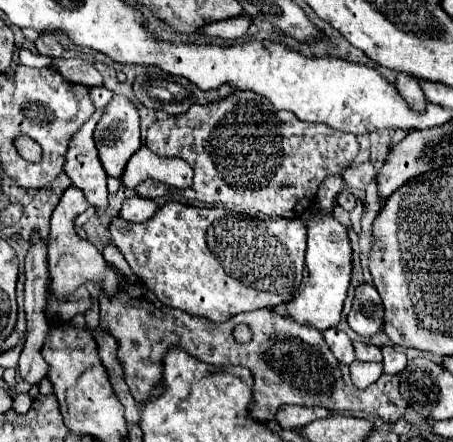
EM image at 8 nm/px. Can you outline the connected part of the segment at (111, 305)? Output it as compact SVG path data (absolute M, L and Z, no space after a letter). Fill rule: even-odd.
M121 275L121 287L117 297L99 297L101 329L115 337L119 351L117 359L123 367L125 383L136 402L142 404L149 398L163 393L163 357L173 347L181 347L189 355L203 363L217 363L223 369L229 365L243 365L253 375L253 399L249 403L249 415L255 421L275 421L281 405L305 405L305 407L337 407L337 411L361 411L381 417L385 423L395 423L405 415L407 401L399 393L397 375L381 375L377 383L367 389L357 389L349 379L349 367L335 361L325 339L317 329L297 325L285 315L277 315L269 309L239 313L229 321L213 325L203 317L191 317L185 311L163 305L151 289L143 283L129 283ZM237 323L247 323L253 331L253 339L247 345L239 345L231 329Z

